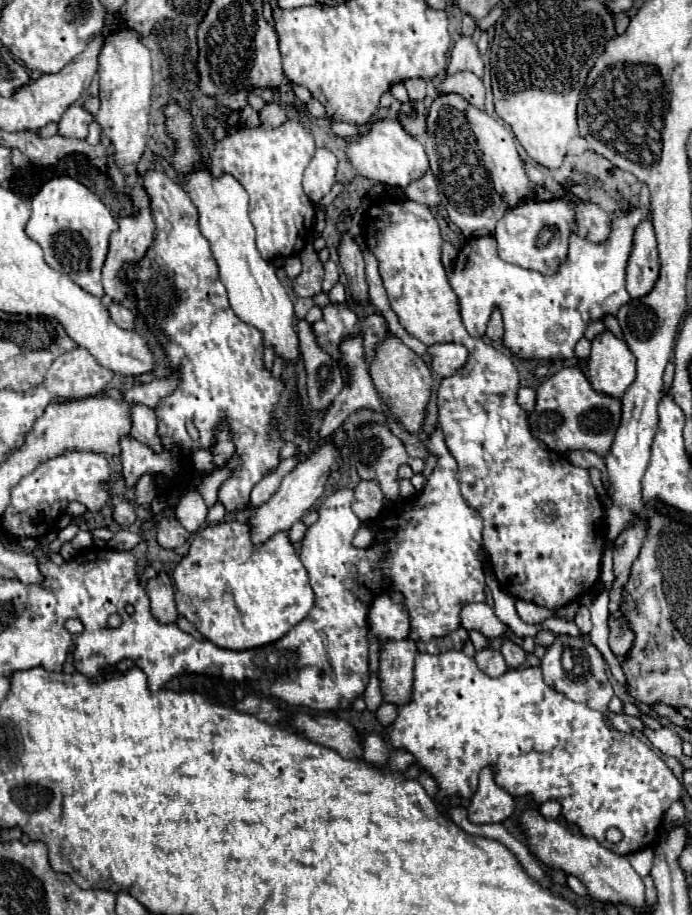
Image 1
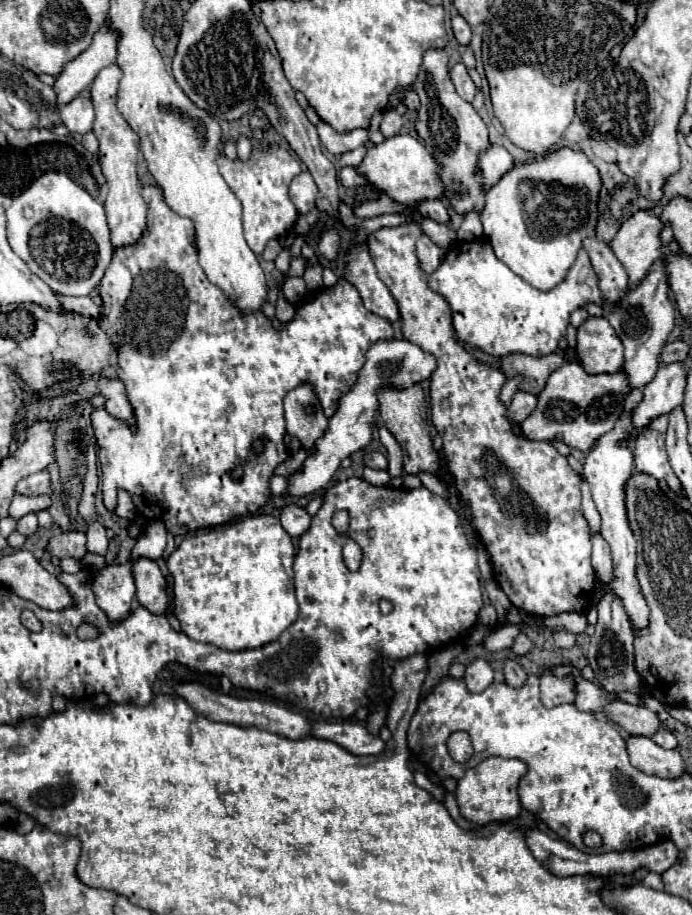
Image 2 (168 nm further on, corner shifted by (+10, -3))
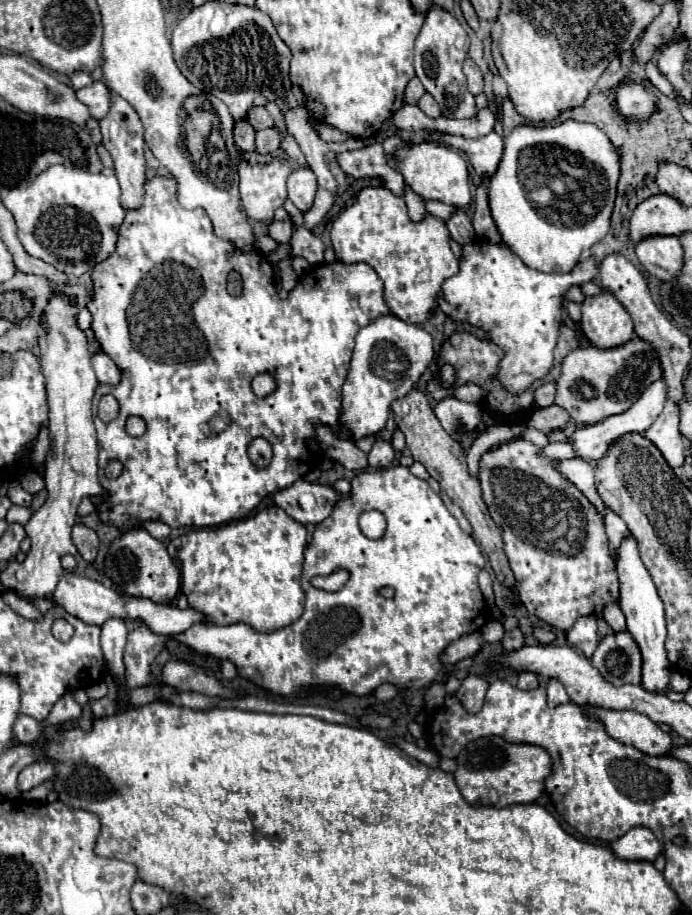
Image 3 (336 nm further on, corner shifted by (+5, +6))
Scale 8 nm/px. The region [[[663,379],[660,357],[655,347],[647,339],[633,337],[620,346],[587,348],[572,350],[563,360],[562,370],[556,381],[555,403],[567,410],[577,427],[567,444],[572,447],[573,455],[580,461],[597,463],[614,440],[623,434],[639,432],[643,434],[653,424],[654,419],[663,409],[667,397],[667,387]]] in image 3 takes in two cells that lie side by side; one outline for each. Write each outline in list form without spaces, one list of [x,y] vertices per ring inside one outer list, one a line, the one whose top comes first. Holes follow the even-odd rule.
[[[633,337],[613,347],[578,347],[563,360],[560,376],[555,380],[555,403],[567,410],[576,425],[593,424],[625,412],[648,386],[662,379],[659,354],[647,339]]]
[[[656,381],[648,386],[648,389],[643,392],[642,396],[625,412],[613,414],[613,416],[608,416],[608,418],[604,418],[604,420],[593,424],[577,425],[572,436],[567,439],[567,444],[572,447],[574,457],[579,458],[580,461],[595,464],[597,460],[600,460],[604,456],[605,451],[608,451],[610,444],[623,434],[630,432],[643,434],[653,424],[657,415],[660,414],[666,397],[667,387],[665,387],[664,381]]]

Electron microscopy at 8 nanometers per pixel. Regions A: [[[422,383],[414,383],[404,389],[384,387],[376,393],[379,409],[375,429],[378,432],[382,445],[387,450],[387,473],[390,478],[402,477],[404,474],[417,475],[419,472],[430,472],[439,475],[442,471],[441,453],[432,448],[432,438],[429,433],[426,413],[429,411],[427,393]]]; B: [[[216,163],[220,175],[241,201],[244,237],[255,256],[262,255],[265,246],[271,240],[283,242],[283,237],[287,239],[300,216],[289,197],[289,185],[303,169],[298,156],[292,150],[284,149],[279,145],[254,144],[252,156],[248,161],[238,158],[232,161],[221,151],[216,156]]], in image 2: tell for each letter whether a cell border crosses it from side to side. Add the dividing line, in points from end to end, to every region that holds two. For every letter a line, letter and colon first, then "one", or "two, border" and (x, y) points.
A: two, border (379, 422), (392, 435), (400, 447), (402, 453), (401, 468), (404, 473)
B: one

